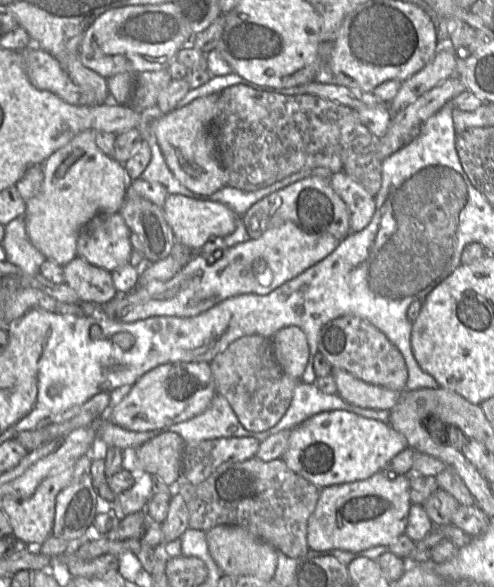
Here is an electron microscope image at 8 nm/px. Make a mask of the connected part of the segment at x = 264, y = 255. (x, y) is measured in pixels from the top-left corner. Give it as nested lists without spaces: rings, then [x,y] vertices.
[[[285,222],[267,230],[258,239],[250,239],[225,249],[214,263],[196,253],[172,279],[138,284],[132,291],[117,294],[111,301],[100,306],[108,317],[124,323],[153,316],[197,316],[233,296],[269,294],[322,261],[339,244],[340,240],[329,233],[308,234],[293,222]]]

